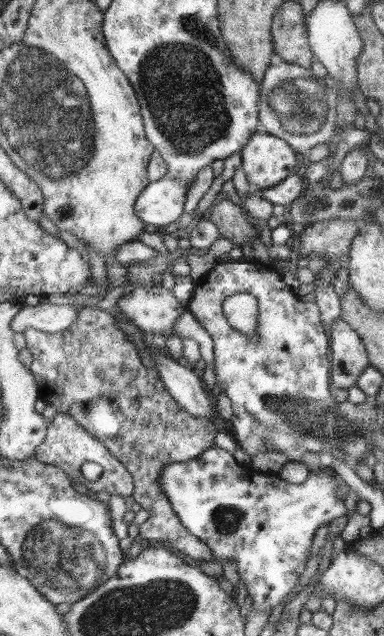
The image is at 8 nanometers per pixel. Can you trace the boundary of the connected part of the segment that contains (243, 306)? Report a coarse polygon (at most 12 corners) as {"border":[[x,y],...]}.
{"border":[[249,293],[224,300],[229,324],[249,338],[256,336],[258,300]]}

